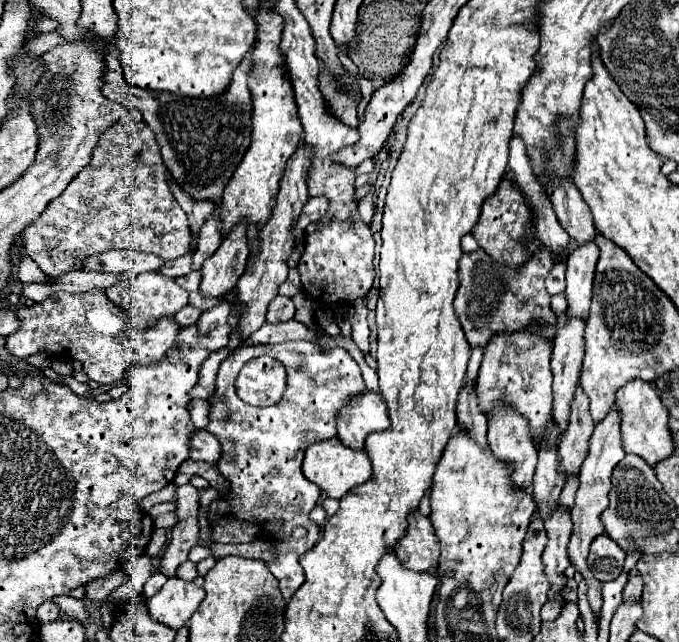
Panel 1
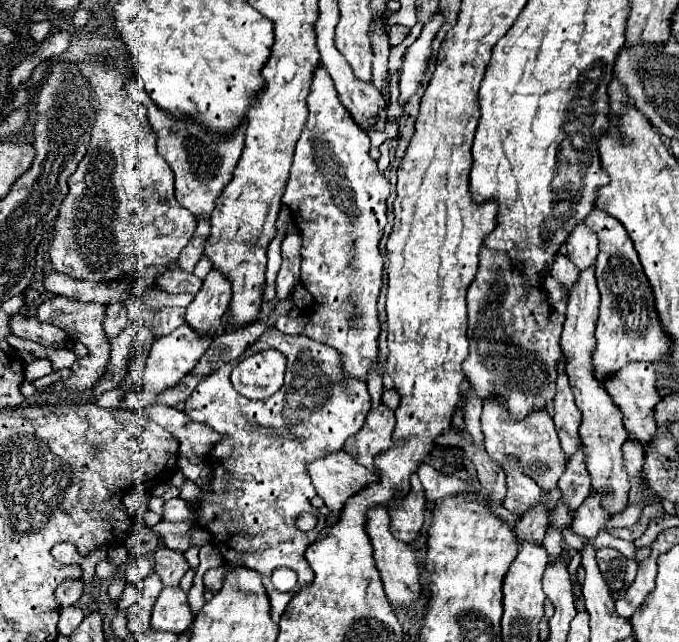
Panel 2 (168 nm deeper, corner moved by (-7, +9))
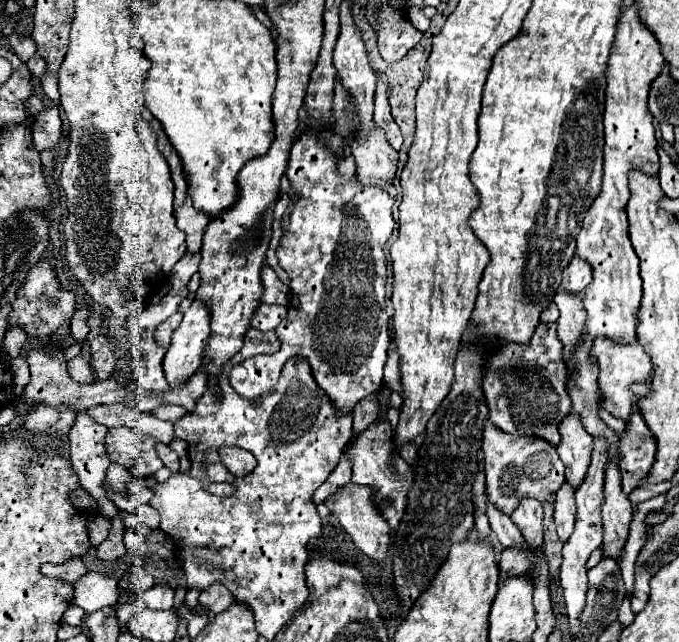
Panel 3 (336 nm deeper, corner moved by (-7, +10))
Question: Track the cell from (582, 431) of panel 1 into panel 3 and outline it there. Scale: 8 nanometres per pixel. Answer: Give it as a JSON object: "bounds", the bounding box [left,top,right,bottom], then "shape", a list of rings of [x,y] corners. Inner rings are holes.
{"bounds":[554,484,576,542],"shape":[[[564,484],[554,502],[554,522],[558,530],[560,542],[566,542],[574,532],[574,520],[576,520],[576,502],[574,502],[574,488],[570,484]]]}

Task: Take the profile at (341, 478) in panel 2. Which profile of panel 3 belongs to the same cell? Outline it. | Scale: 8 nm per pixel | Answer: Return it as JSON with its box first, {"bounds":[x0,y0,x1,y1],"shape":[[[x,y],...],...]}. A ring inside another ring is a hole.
{"bounds":[328,482,390,560],"shape":[[[354,482],[338,488],[332,496],[332,502],[328,502],[332,514],[340,520],[342,528],[352,536],[356,548],[360,548],[364,554],[368,554],[374,560],[384,560],[386,552],[390,548],[390,526],[386,524],[386,520],[380,516],[378,508],[372,502],[372,488],[368,486],[358,486]]]}

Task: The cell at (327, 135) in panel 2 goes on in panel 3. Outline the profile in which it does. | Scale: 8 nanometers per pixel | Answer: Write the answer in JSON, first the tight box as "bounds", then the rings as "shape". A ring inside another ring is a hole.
{"bounds":[230,128,394,412],"shape":[[[306,128],[300,140],[290,150],[288,180],[296,194],[296,206],[290,214],[290,224],[282,236],[276,256],[282,270],[290,276],[292,300],[288,304],[286,318],[278,324],[276,336],[280,340],[280,350],[276,354],[264,354],[236,364],[230,372],[232,388],[246,396],[258,398],[270,392],[280,376],[284,364],[294,356],[308,360],[314,380],[330,396],[330,402],[338,412],[350,412],[358,400],[374,394],[382,386],[382,370],[386,364],[386,350],[390,344],[390,328],[386,314],[386,254],[384,246],[394,230],[392,206],[394,200],[386,190],[364,186],[356,178],[344,178],[336,170],[336,160],[342,154],[342,140],[332,132],[326,146]]]}

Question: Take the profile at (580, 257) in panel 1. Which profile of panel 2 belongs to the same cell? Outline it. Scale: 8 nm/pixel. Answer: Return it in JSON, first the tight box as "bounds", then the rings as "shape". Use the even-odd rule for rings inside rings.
{"bounds":[562,265,628,515],"shape":[[[594,265],[590,269],[584,269],[584,273],[578,277],[578,285],[570,289],[568,295],[568,311],[564,321],[564,333],[562,333],[562,355],[566,355],[566,373],[570,377],[570,387],[576,397],[576,405],[582,411],[582,423],[580,423],[580,439],[584,443],[586,451],[586,467],[590,469],[592,487],[598,491],[606,491],[604,507],[614,515],[620,513],[626,507],[628,501],[628,475],[622,467],[622,443],[628,439],[628,433],[622,427],[622,413],[606,393],[606,389],[596,381],[594,369],[592,369],[592,351],[596,345],[594,339],[594,325],[598,321],[598,287],[594,277]]]}

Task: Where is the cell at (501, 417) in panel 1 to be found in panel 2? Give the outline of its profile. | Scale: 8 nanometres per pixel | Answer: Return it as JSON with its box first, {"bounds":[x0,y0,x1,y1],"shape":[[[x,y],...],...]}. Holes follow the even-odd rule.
{"bounds":[504,457,542,515],"shape":[[[510,457],[504,465],[506,471],[506,483],[508,483],[508,495],[504,499],[504,507],[516,515],[522,515],[526,509],[538,503],[538,495],[542,489],[538,489],[536,481],[530,481],[526,473],[522,473],[522,465]]]}

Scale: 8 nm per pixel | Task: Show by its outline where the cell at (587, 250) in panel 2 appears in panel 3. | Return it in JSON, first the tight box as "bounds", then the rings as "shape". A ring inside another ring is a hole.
{"bounds":[562,256,592,294],"shape":[[[574,256],[572,262],[566,266],[566,270],[562,272],[562,288],[568,294],[582,294],[584,288],[590,284],[590,280],[592,280],[590,264],[578,260],[578,256]]]}

